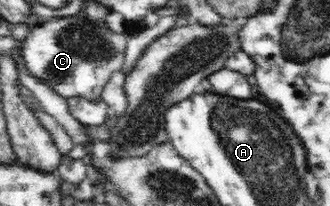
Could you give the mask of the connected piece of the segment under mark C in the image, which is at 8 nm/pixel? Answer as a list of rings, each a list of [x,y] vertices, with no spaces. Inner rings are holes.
[[[65,16],[59,20],[41,22],[31,28],[29,36],[21,42],[20,54],[26,68],[34,78],[46,84],[63,98],[82,97],[87,100],[102,100],[101,92],[108,84],[113,72],[122,70],[129,34],[113,32],[105,26],[91,26],[87,17]],[[107,40],[111,40],[111,58],[101,58]]]

